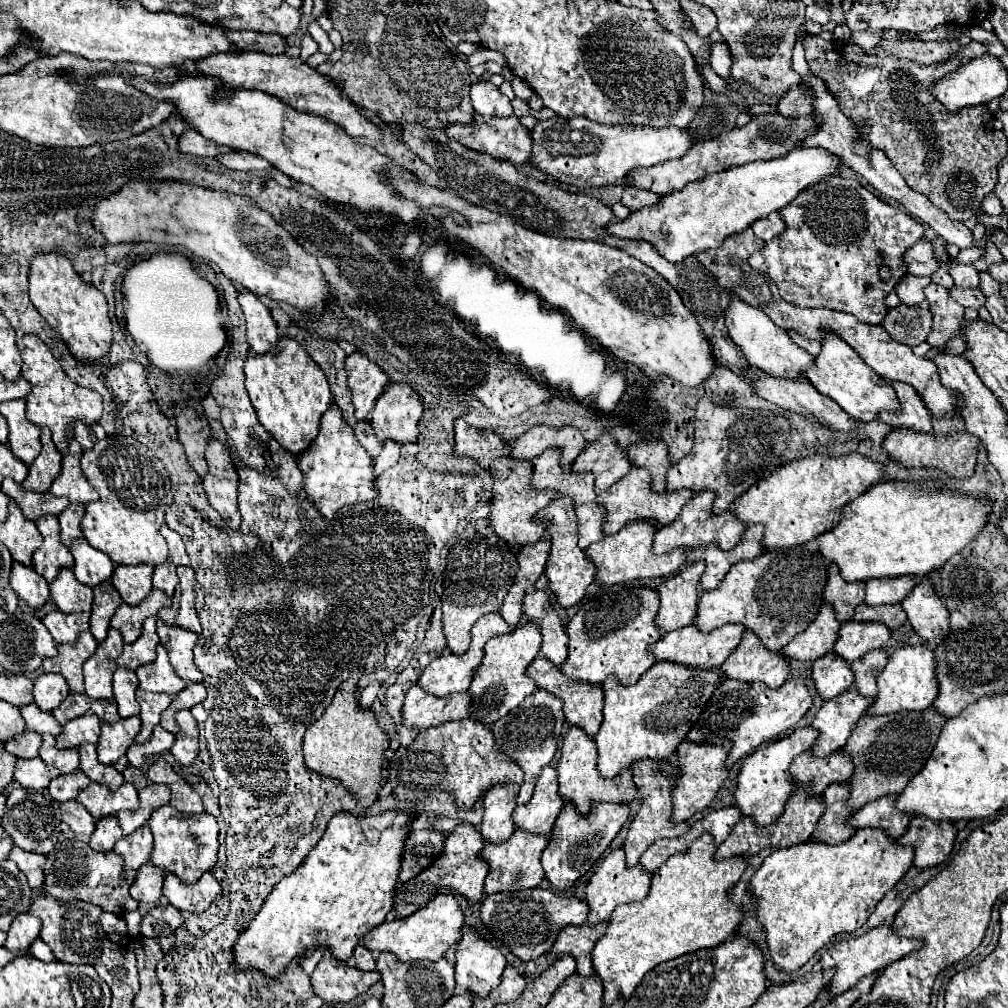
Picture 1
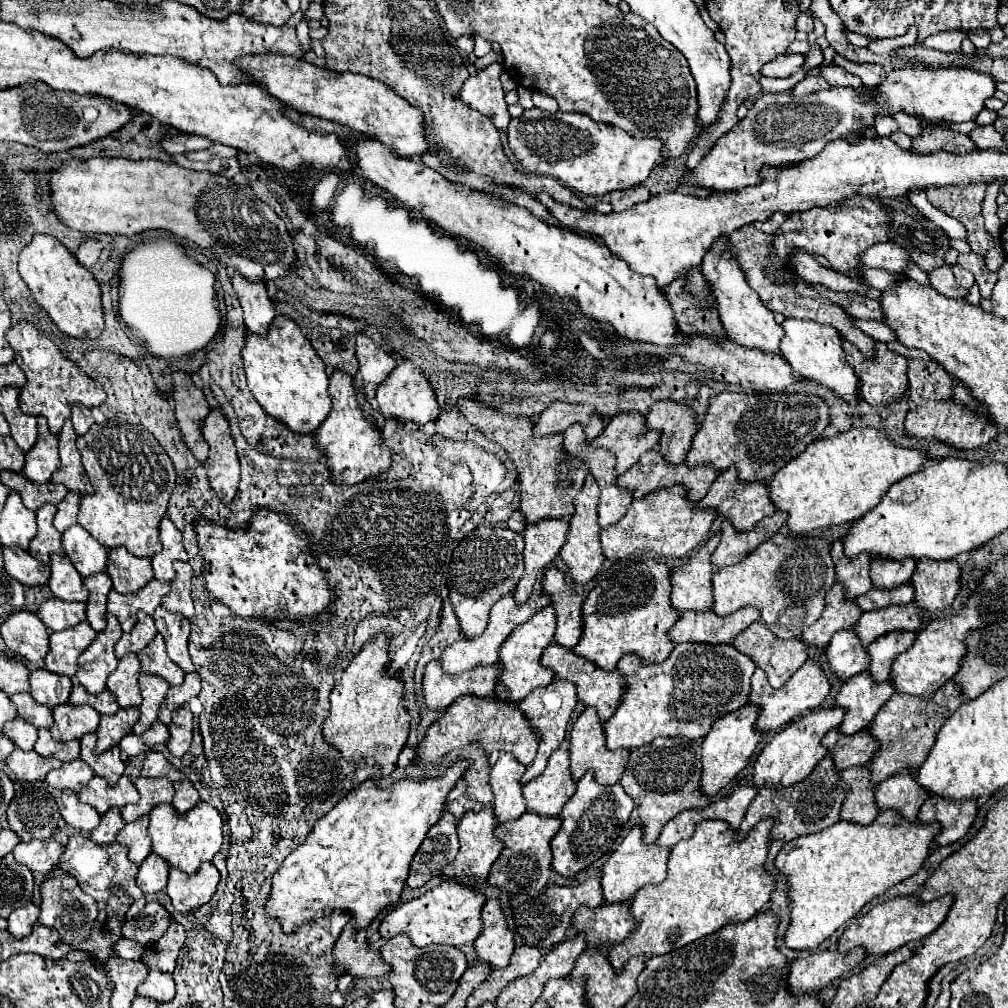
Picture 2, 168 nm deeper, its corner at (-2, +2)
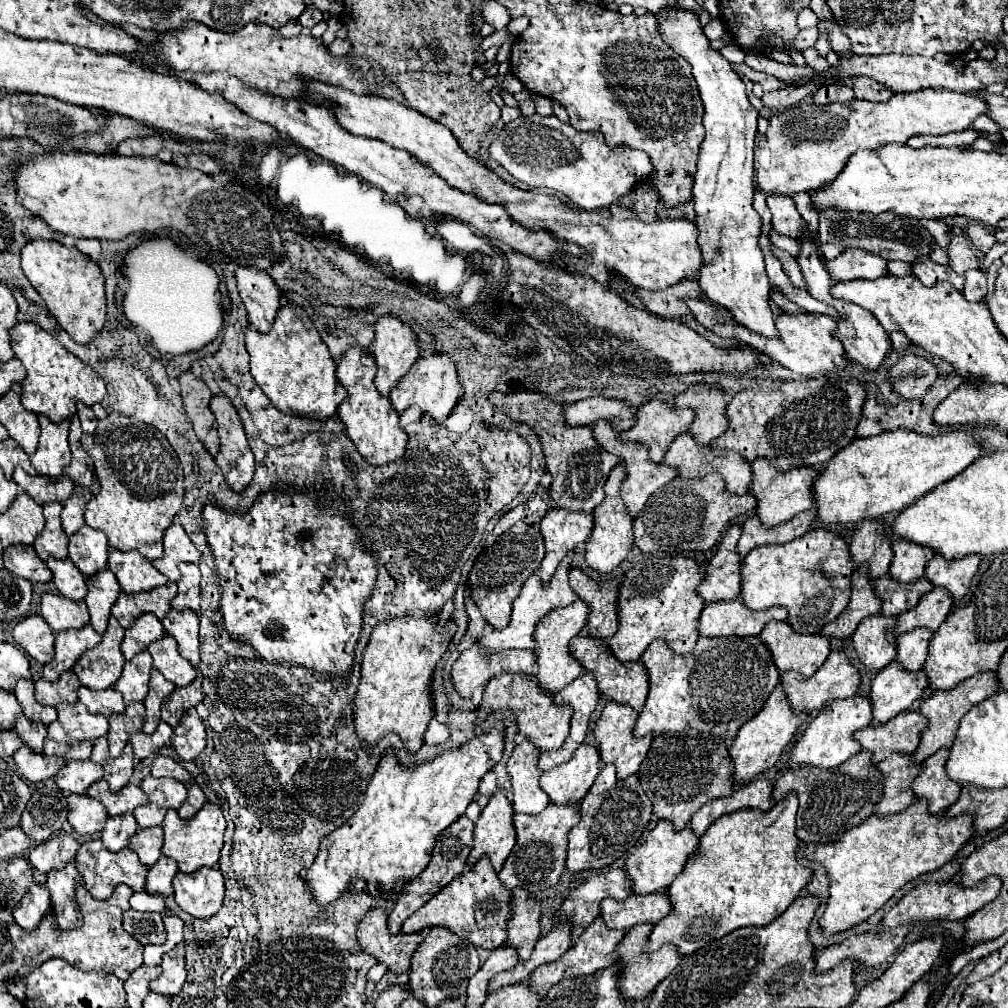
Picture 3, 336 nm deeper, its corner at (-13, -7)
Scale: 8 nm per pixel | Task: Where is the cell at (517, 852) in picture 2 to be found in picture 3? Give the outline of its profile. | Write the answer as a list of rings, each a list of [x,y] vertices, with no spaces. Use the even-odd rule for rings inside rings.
[[[548,804],[540,814],[514,814],[516,826],[516,846],[504,862],[504,868],[498,872],[498,878],[506,888],[524,888],[530,894],[540,894],[554,886],[566,866],[568,850],[568,832],[580,820],[580,804]]]

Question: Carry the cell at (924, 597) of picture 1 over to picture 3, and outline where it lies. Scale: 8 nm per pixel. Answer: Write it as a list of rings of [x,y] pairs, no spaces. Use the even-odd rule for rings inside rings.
[[[934,554],[934,558],[926,564],[926,578],[934,586],[944,586],[956,600],[960,600],[968,592],[980,560],[982,556],[978,554],[954,560],[946,560],[942,554]]]

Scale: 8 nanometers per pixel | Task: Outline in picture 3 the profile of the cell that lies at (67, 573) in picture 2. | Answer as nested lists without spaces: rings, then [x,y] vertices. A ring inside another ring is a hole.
[[[50,556],[46,566],[54,574],[54,584],[58,592],[70,600],[82,600],[86,596],[86,578],[70,560],[58,560]]]

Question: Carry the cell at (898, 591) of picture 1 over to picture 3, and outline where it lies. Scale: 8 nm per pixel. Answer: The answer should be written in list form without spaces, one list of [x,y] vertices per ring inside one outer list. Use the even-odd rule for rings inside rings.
[[[898,538],[892,542],[894,560],[890,564],[890,574],[900,582],[914,582],[924,576],[924,568],[928,560],[934,556],[934,550],[928,546],[920,546],[906,538]]]

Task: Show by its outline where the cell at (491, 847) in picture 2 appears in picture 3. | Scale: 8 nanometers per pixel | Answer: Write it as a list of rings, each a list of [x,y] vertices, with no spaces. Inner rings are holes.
[[[498,790],[488,806],[482,810],[474,828],[474,848],[468,856],[468,864],[474,866],[482,854],[488,854],[496,872],[502,870],[504,860],[516,844],[516,830],[512,824],[512,802],[506,790]]]

